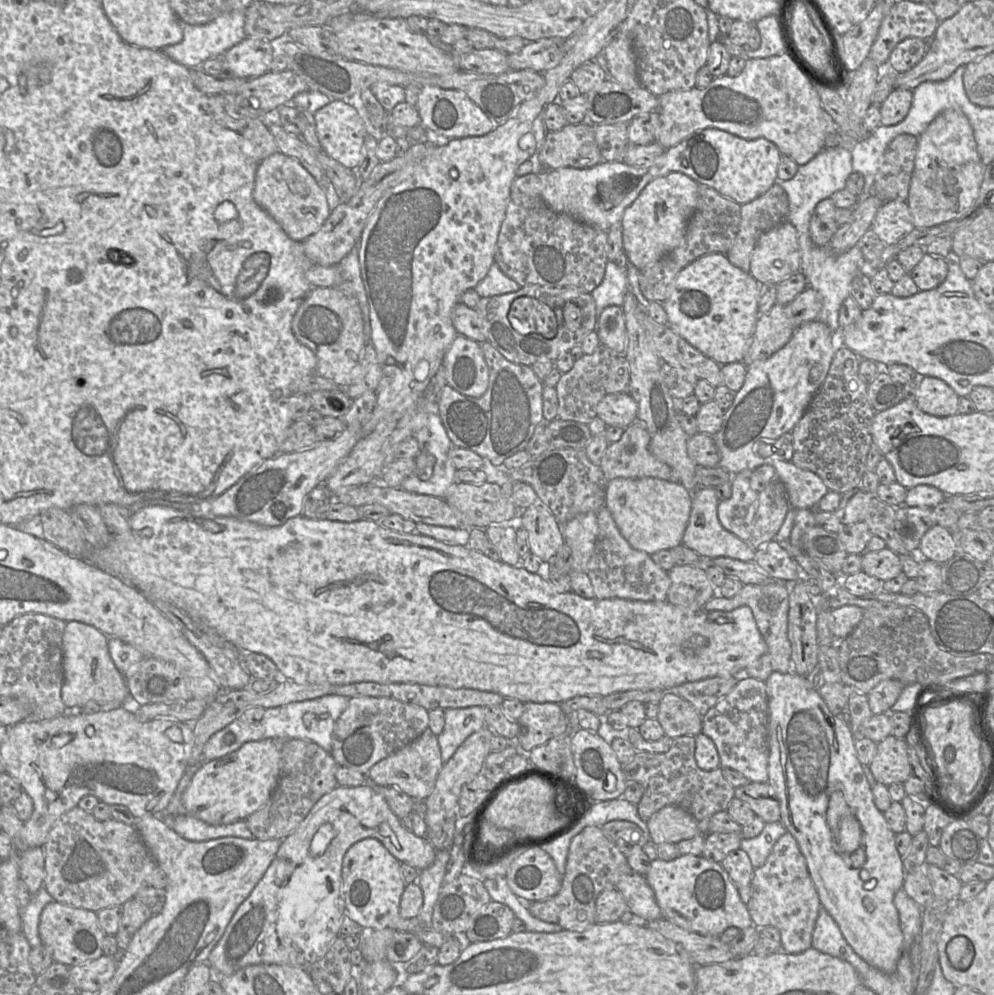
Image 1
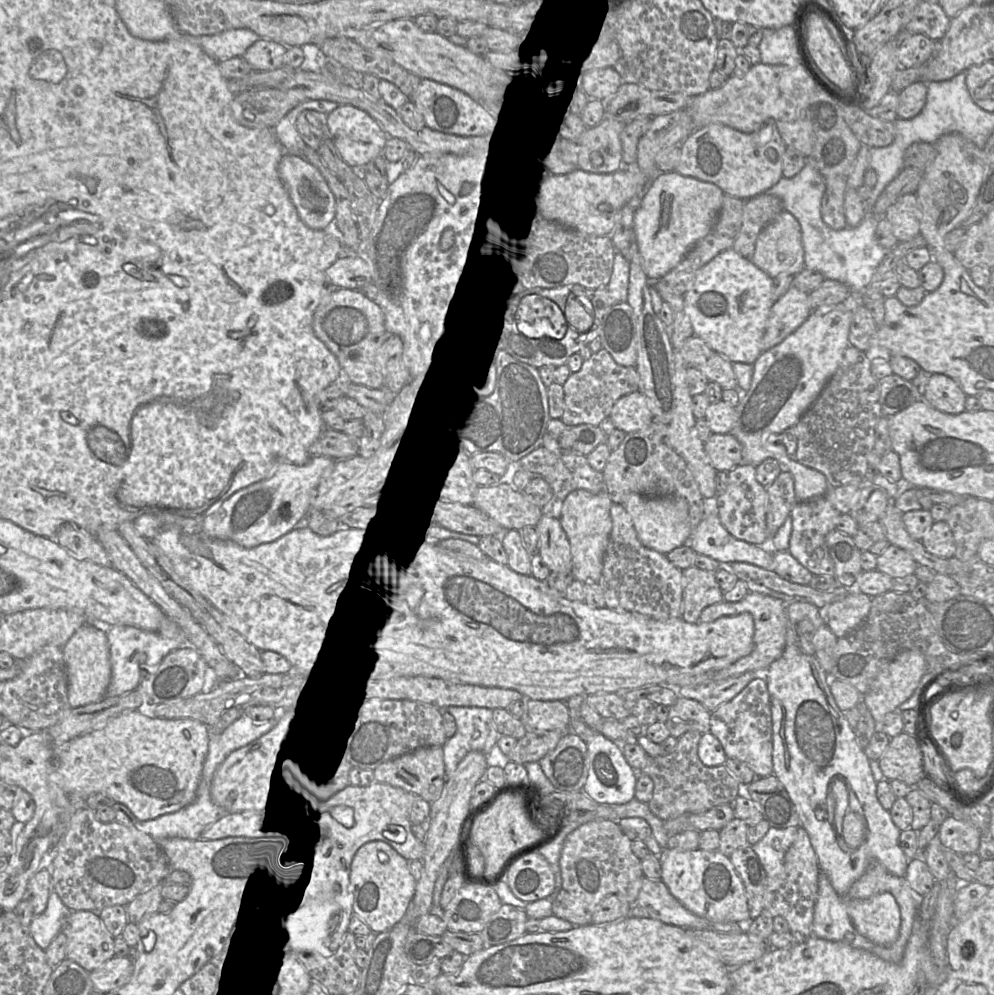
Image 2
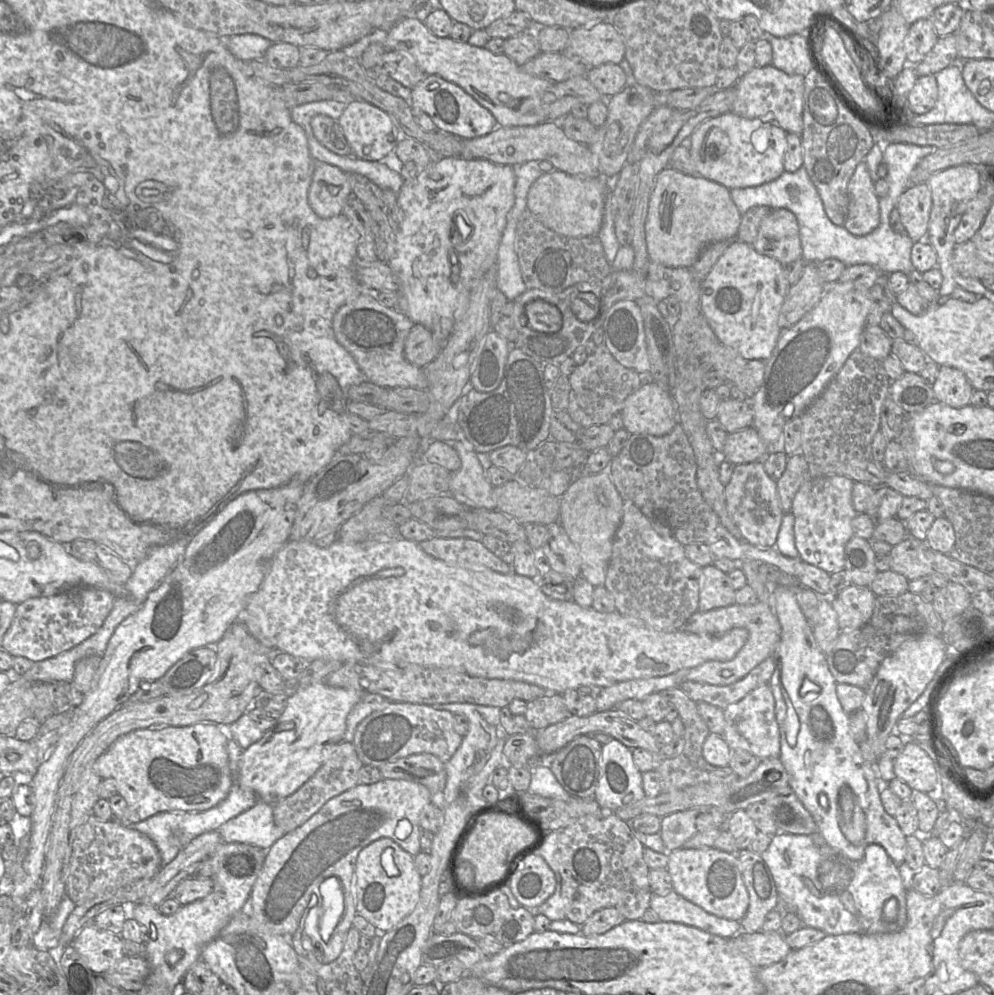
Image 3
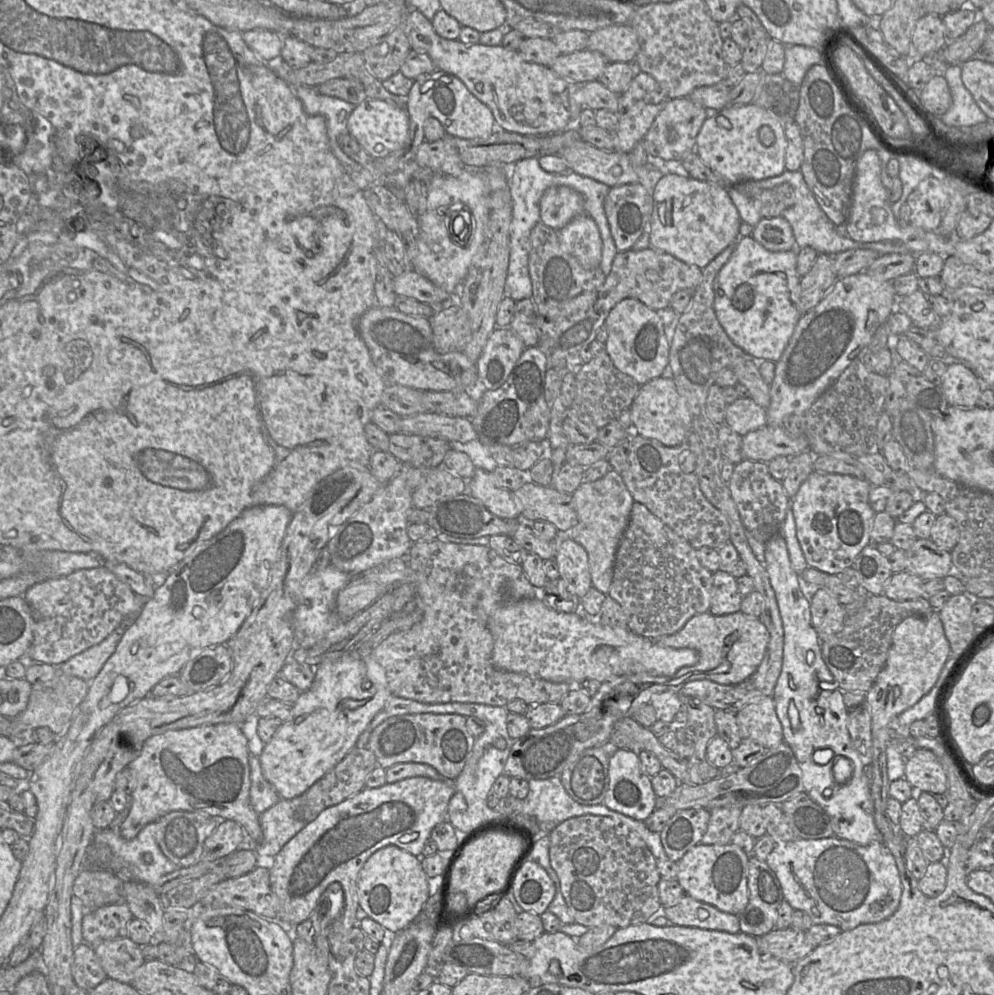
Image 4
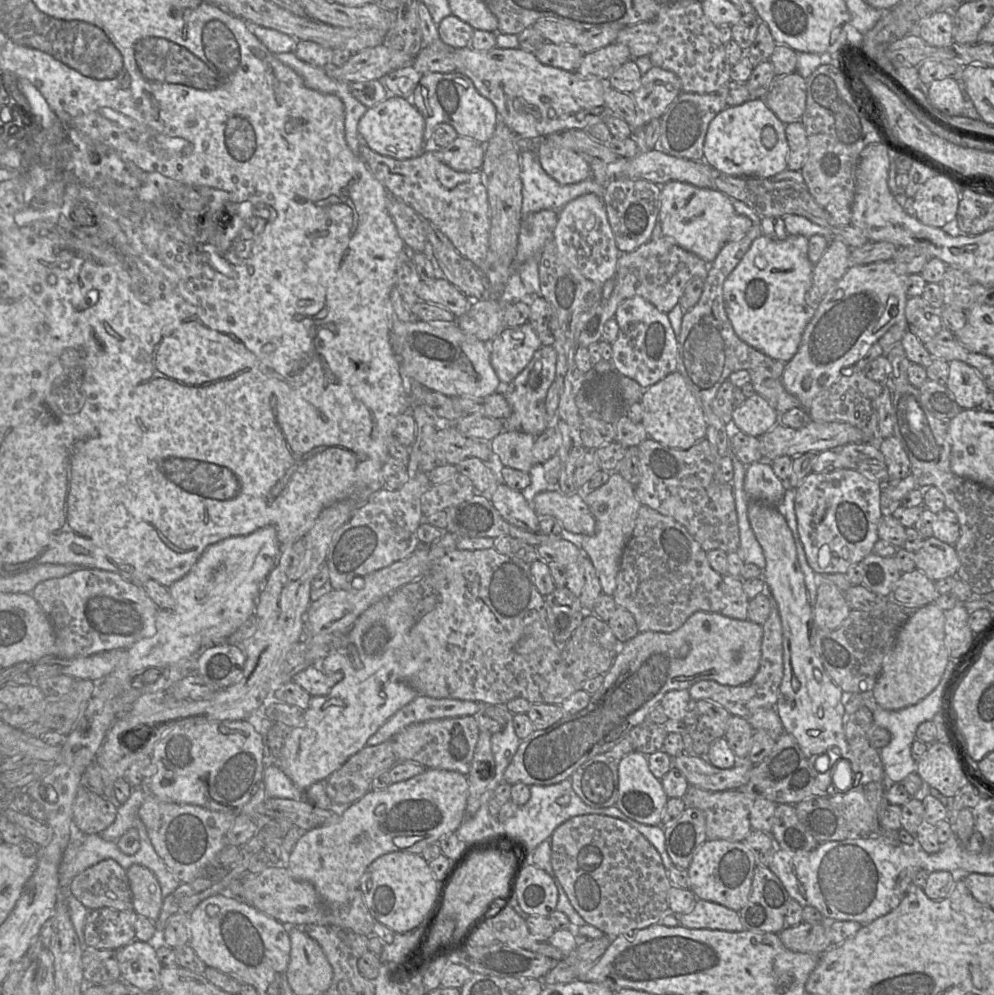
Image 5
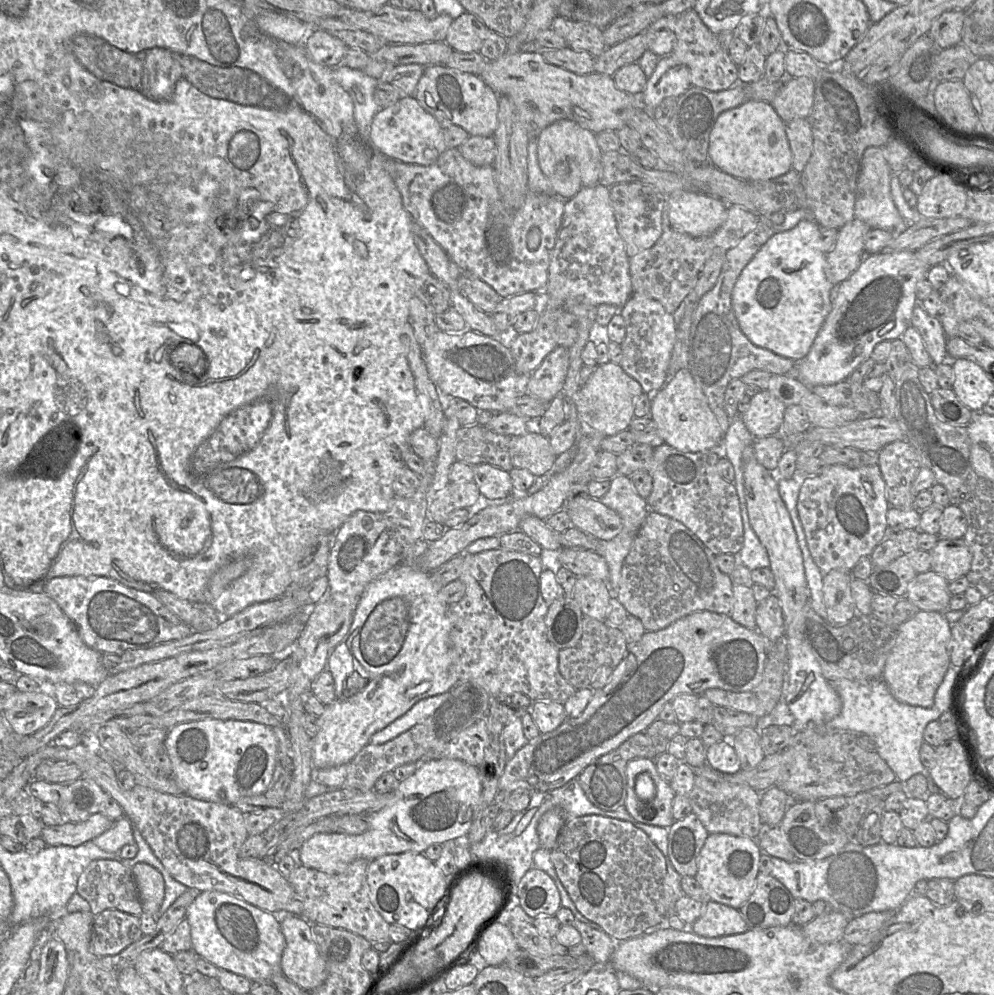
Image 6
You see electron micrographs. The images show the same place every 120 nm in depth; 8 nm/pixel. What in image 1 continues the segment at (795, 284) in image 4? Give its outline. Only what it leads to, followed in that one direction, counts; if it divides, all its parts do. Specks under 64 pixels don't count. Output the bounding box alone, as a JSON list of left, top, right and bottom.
[661,254,763,365]

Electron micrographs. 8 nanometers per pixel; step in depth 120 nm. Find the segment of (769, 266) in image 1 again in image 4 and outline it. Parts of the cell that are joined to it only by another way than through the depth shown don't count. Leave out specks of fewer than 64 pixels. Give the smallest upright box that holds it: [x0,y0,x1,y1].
[753,216,796,252]

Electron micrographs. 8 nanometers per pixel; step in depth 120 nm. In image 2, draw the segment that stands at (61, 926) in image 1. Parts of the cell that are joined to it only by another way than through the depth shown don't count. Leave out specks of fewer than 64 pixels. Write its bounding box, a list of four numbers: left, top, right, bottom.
[61,911,115,972]

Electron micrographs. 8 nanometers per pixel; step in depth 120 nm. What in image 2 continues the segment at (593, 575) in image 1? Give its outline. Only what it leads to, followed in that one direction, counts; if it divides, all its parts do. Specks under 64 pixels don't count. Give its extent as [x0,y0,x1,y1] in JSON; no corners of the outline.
[598,503,683,620]

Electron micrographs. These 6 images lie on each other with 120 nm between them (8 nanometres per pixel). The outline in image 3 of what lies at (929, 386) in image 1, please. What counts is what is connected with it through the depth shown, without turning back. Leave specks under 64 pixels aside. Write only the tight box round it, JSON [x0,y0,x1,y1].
[932,366,974,408]

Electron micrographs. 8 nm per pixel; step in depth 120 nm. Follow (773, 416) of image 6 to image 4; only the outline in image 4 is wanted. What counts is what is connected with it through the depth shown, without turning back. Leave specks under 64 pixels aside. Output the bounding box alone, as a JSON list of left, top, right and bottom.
[725,397,767,436]

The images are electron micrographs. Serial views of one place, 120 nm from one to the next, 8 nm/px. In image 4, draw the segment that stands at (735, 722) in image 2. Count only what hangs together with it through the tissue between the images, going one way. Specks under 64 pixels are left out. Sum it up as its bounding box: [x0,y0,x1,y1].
[736,696,784,748]

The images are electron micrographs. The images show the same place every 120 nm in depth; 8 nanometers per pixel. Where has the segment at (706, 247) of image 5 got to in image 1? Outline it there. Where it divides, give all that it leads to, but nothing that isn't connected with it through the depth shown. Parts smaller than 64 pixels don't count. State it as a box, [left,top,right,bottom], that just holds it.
[624,172,699,270]

